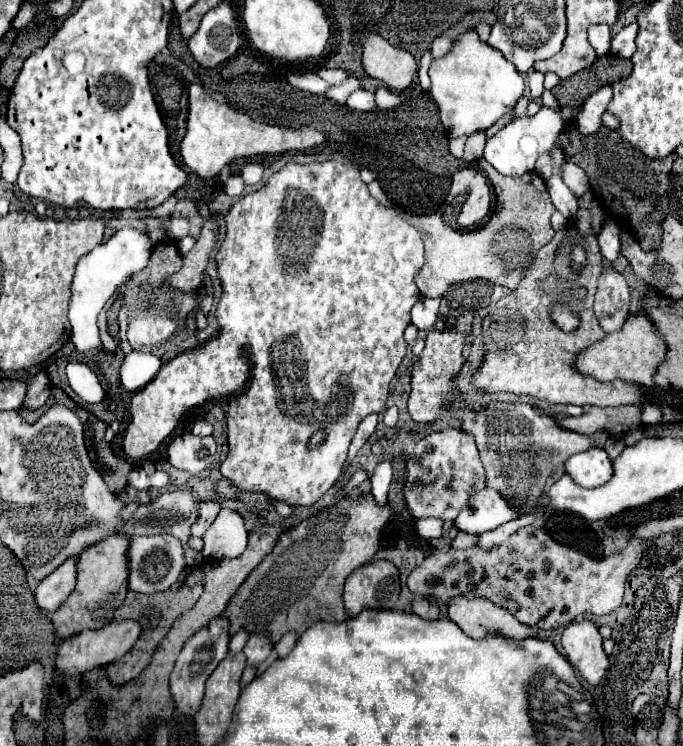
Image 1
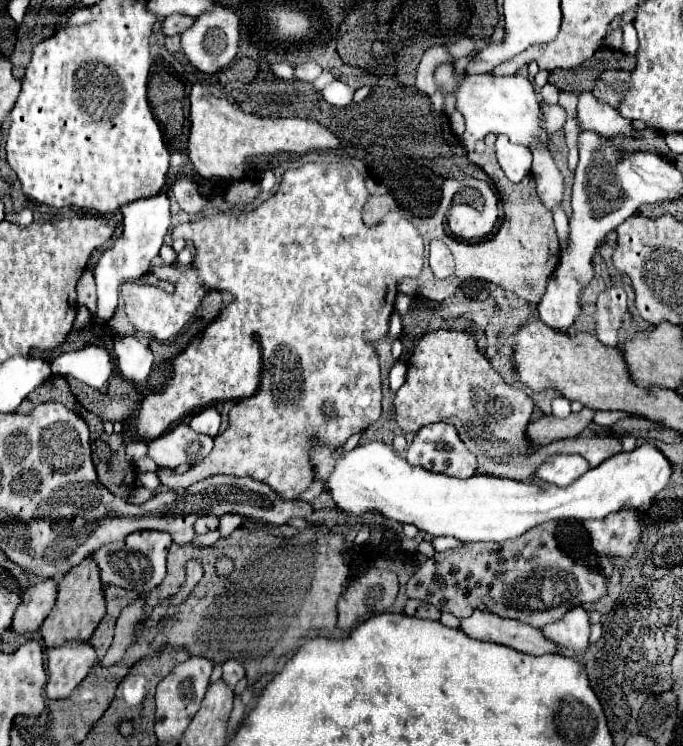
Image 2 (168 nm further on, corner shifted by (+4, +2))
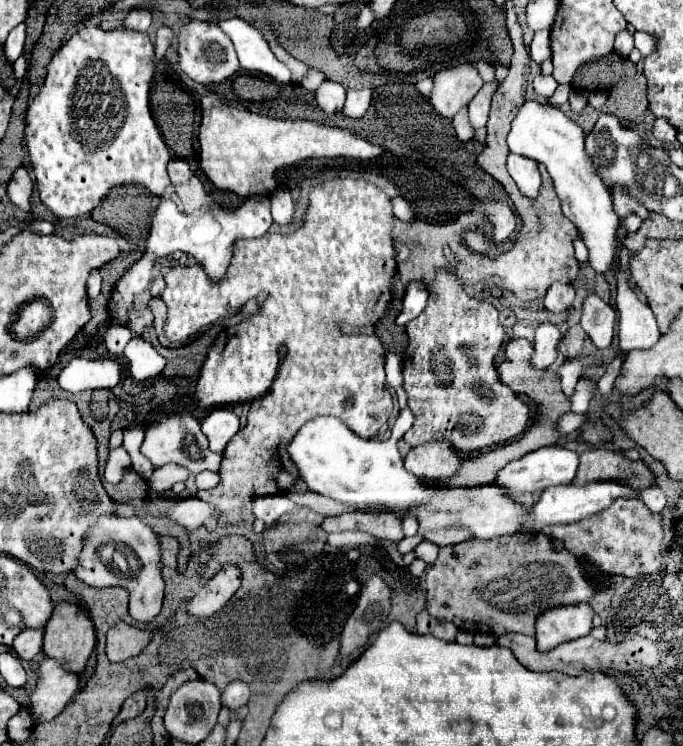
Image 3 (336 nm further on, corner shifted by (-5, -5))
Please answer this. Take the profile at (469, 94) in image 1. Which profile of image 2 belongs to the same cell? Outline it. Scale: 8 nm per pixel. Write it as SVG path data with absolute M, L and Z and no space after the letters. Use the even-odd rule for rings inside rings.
M444 62L436 68L434 80L438 90L430 96L432 108L437 112L444 110L446 98L454 98L454 108L464 116L466 132L462 134L462 142L468 152L474 150L476 142L480 142L486 134L506 134L510 142L532 146L542 142L552 154L556 152L556 144L546 144L544 130L540 128L540 104L534 96L532 84L524 76L496 76L496 74L458 74L454 62Z

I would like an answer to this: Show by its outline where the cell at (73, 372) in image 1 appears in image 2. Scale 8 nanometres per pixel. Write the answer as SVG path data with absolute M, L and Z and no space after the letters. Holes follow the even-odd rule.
M86 346L76 352L58 356L52 364L52 374L72 376L90 388L102 388L110 378L114 364L110 354L100 346Z

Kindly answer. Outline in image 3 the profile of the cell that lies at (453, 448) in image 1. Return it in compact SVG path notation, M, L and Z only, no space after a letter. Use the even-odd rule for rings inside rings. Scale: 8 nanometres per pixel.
M429 441L413 447L405 457L403 465L409 473L425 479L451 477L461 465L461 457L449 441Z

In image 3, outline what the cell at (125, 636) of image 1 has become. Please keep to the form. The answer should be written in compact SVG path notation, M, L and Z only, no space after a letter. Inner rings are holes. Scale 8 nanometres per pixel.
M43 659L37 667L37 685L27 705L33 723L45 723L57 717L77 693L77 685L77 675L67 673L57 661Z

